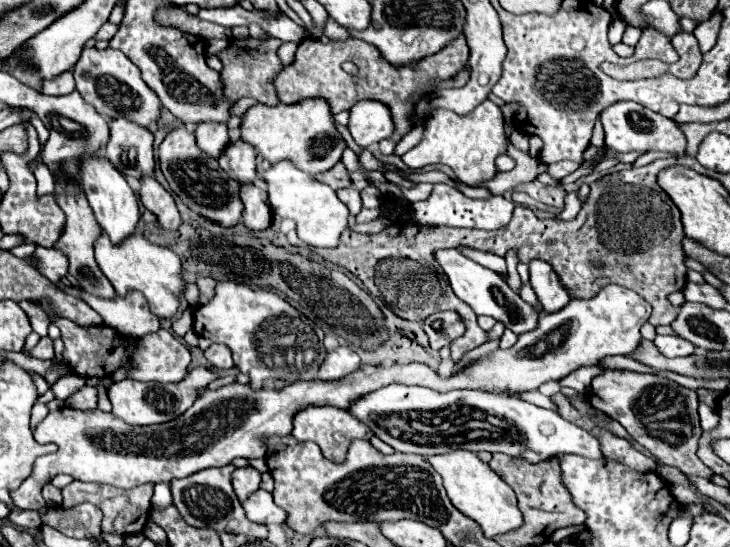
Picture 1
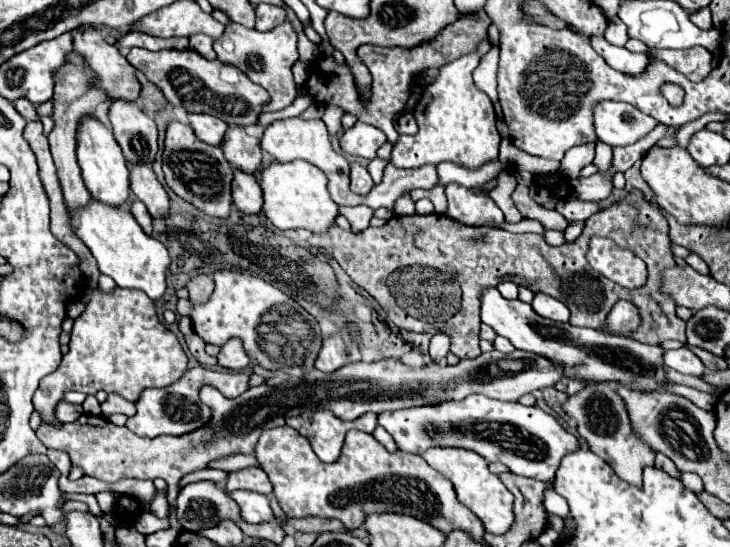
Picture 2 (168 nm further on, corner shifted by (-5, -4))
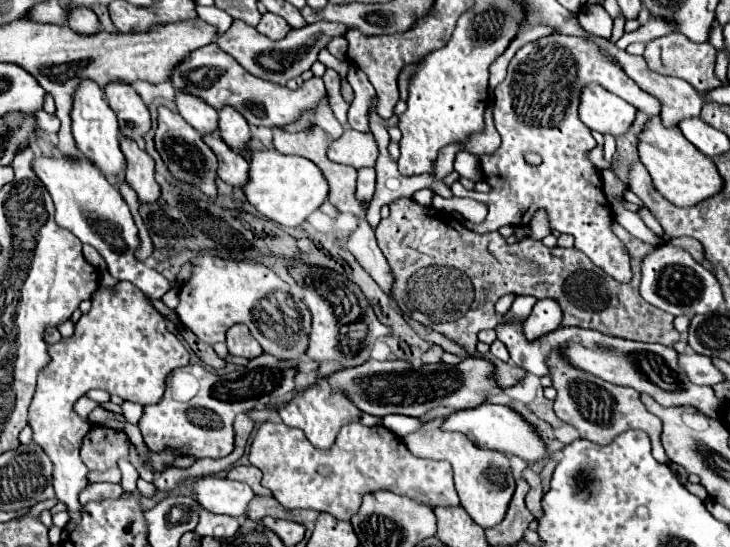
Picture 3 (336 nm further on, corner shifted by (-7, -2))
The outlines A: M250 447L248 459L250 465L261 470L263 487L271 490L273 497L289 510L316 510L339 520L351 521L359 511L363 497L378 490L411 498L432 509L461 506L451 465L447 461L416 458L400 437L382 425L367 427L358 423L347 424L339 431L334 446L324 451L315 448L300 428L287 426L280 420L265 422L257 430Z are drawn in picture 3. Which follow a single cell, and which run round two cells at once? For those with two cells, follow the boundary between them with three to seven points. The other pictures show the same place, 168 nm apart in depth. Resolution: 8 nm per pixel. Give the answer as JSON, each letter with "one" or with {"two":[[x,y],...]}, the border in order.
{"A":"one"}

